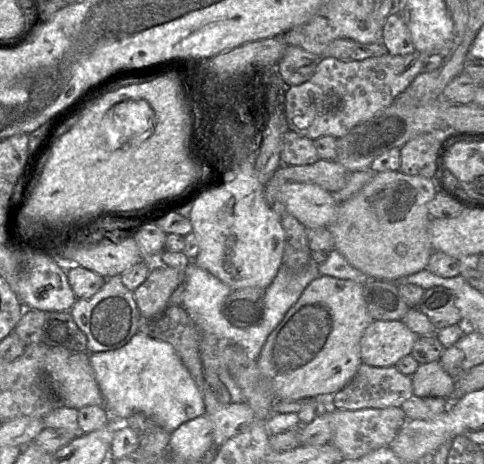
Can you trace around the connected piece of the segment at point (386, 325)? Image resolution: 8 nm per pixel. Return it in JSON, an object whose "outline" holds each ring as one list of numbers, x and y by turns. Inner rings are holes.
{"outline":[[373,321,360,340,363,364,373,367,391,367,410,355,418,335,401,321]]}

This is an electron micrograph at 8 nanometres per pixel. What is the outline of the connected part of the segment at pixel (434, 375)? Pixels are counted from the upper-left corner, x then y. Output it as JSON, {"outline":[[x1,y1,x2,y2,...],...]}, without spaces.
{"outline":[[439,361,419,364,417,370,411,376,413,394,421,398,450,398,454,391,454,378,441,366]]}

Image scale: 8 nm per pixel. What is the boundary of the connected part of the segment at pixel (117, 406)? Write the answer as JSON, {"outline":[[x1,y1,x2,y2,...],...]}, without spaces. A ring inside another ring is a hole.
{"outline":[[136,332,119,348,90,354,90,364,110,418,123,421,141,412,170,433,181,424,206,414,202,393,174,347]]}

